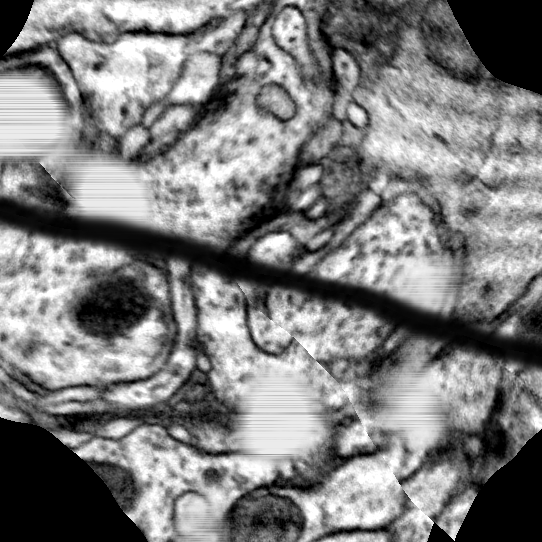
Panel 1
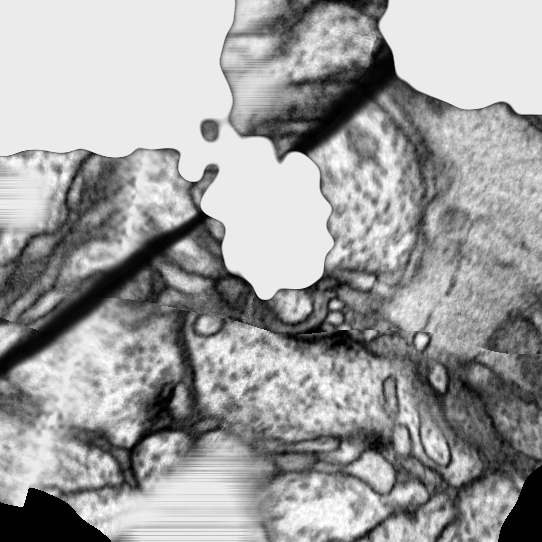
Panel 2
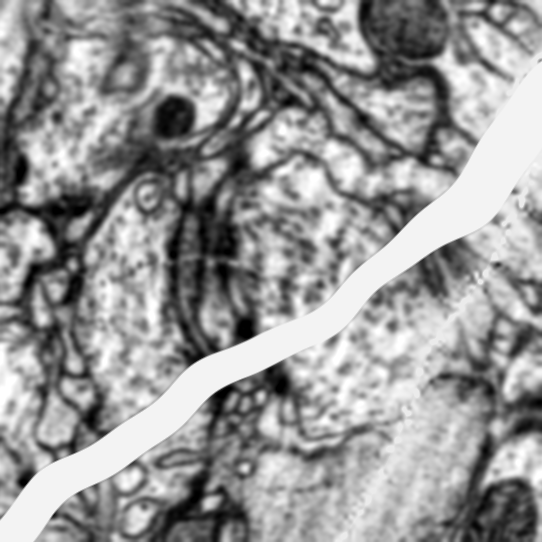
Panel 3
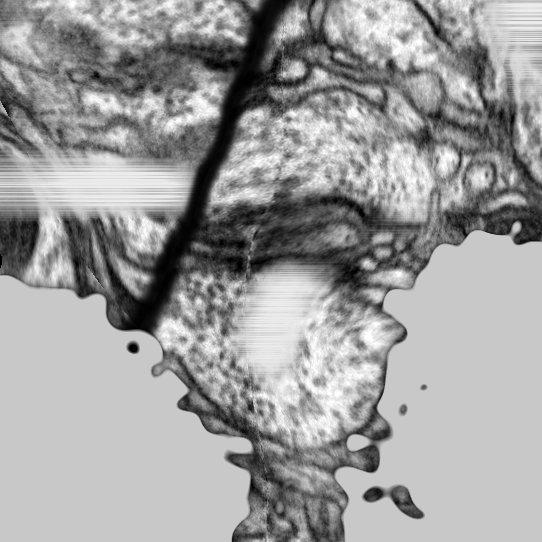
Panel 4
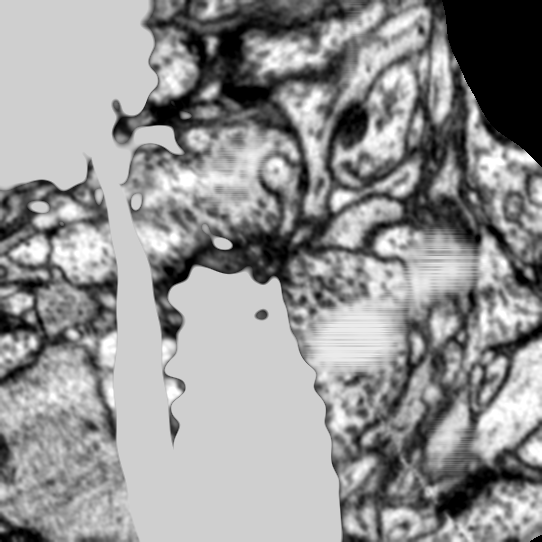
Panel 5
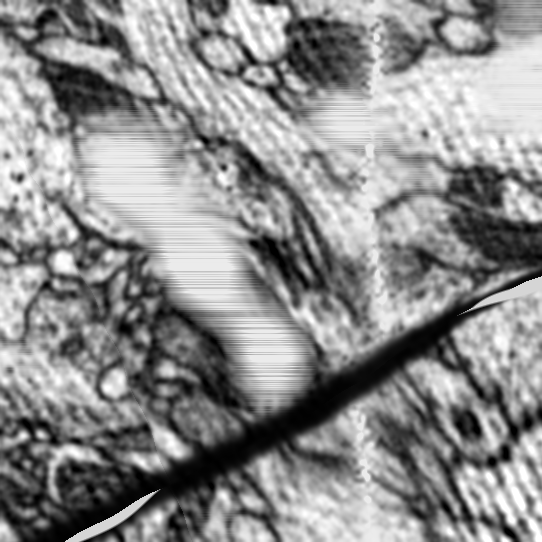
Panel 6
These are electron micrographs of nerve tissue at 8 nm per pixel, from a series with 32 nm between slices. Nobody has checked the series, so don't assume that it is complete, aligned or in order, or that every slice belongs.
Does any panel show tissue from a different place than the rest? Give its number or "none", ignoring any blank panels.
6

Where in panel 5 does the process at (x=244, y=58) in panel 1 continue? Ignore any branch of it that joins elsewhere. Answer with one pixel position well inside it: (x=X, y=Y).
(x=31, y=252)

